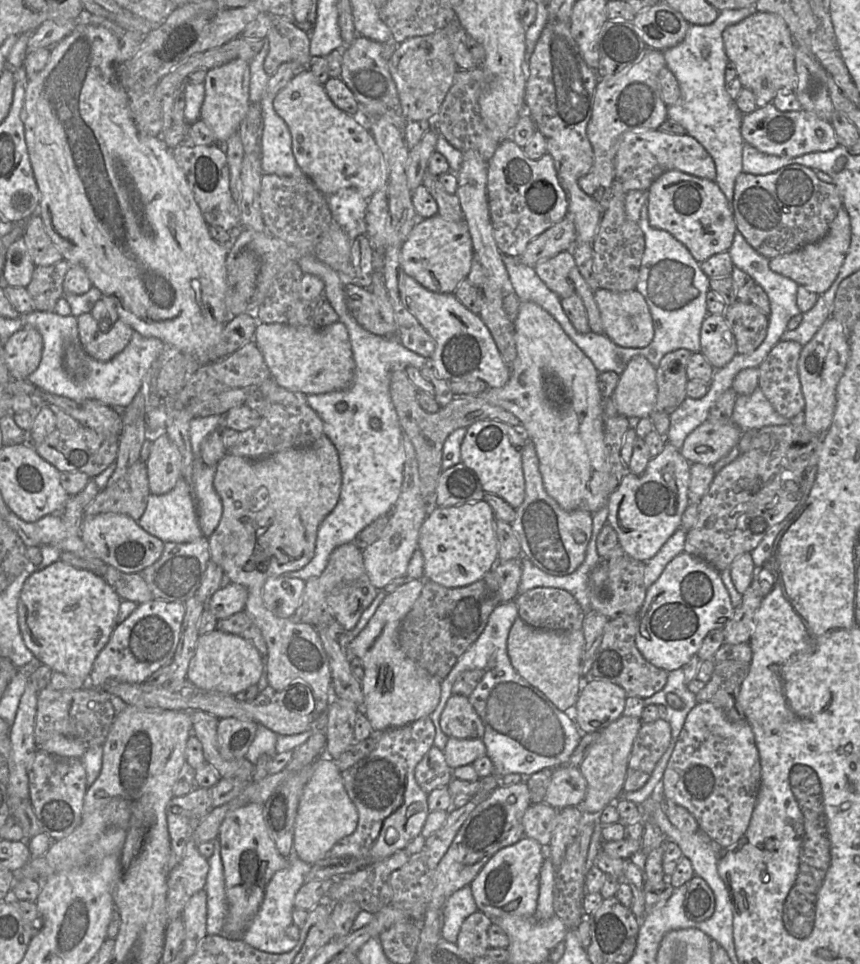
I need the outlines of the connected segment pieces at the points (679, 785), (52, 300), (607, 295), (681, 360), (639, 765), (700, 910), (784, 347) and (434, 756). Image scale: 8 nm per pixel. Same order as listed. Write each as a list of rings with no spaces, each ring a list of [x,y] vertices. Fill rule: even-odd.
[[[710,702],[697,703],[688,713],[681,730],[674,751],[669,759],[661,781],[661,791],[664,799],[669,799],[679,806],[686,808],[696,819],[699,829],[708,835],[714,842],[724,849],[733,846],[746,832],[752,812],[754,810],[761,783],[761,765],[759,752],[755,743],[754,734],[749,723],[742,717],[738,721],[730,721],[723,712]]]
[[[61,260],[50,266],[37,266],[26,289],[35,310],[53,312],[57,301],[64,298],[63,281],[71,264]]]
[[[606,289],[596,290],[594,298],[600,312],[603,334],[623,348],[644,348],[654,337],[653,319],[649,307],[637,290],[614,292]]]
[[[680,348],[667,353],[661,359],[659,366],[656,368],[658,392],[653,411],[649,415],[651,419],[654,414],[671,414],[687,397],[686,386],[689,379],[687,377],[686,369],[691,355],[692,352],[690,350]]]
[[[659,718],[651,723],[642,723],[633,742],[622,793],[636,791],[645,785],[652,774],[655,765],[667,750],[670,740],[671,728],[667,721]]]
[[[696,875],[685,885],[686,893],[683,900],[685,916],[696,922],[710,918],[715,909],[715,897],[709,885]]]
[[[779,341],[758,367],[758,387],[785,418],[792,418],[805,408],[798,373],[802,346],[794,341]]]
[[[434,745],[416,766],[415,778],[426,794],[440,787],[448,787],[453,775],[443,751]]]

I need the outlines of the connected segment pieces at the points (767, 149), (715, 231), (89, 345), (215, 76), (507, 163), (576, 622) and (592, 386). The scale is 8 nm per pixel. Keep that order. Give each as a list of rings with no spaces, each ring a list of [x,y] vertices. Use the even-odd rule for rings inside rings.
[[[774,105],[757,108],[742,118],[741,135],[746,144],[767,155],[795,158],[813,152],[826,152],[839,144],[829,122],[806,111],[782,112]]]
[[[669,171],[661,175],[647,192],[650,226],[670,233],[689,250],[697,262],[702,263],[730,249],[737,231],[736,223],[731,204],[715,181],[681,171]]]
[[[91,313],[77,317],[78,337],[85,353],[98,361],[109,361],[130,342],[134,330],[120,319],[108,331],[102,331]]]
[[[236,59],[208,69],[203,84],[205,97],[201,106],[200,120],[203,120],[213,130],[217,139],[216,143],[224,143],[230,136],[238,132],[239,125],[251,105],[249,64]]]
[[[509,137],[499,144],[488,162],[486,189],[493,237],[499,250],[513,258],[520,257],[532,239],[568,215],[567,195],[559,183],[553,158],[545,154],[540,159],[532,160]]]
[[[537,587],[515,599],[519,618],[531,627],[555,632],[582,630],[584,612],[566,590]]]
[[[520,302],[514,326],[517,356],[510,366],[507,383],[500,388],[487,388],[475,396],[505,409],[519,419],[522,433],[534,444],[544,488],[561,508],[594,514],[606,506],[611,494],[609,465],[603,446],[605,399],[602,398],[597,384],[599,372],[561,325],[535,303]]]

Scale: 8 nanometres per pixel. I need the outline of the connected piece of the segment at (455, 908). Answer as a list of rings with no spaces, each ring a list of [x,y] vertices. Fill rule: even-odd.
[[[469,885],[455,891],[447,898],[442,908],[441,938],[455,943],[463,921],[477,911]]]

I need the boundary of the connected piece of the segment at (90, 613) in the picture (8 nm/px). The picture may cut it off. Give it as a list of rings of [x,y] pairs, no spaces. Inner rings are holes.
[[[59,560],[33,573],[23,585],[18,602],[18,624],[25,645],[36,659],[53,672],[87,682],[96,657],[117,625],[121,601],[114,589],[99,575]]]

